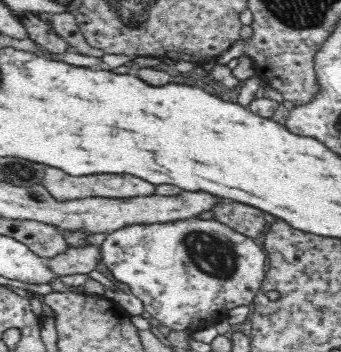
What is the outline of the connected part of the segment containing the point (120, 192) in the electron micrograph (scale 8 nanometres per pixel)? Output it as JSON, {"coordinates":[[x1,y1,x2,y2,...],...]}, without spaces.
{"coordinates":[[47,166,40,181,56,202,79,200,87,197,127,199,134,196,151,196,154,187,138,177,114,175,73,176,61,169]]}

